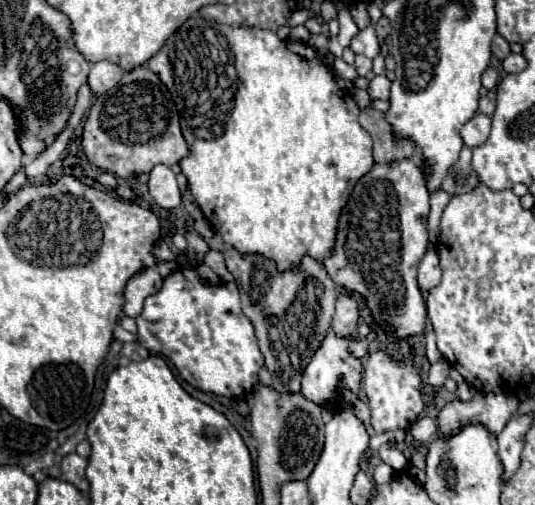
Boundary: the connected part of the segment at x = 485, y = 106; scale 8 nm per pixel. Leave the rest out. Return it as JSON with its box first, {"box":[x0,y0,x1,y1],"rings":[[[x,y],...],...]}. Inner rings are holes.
{"box":[478,90,496,116],"rings":[[[490,90],[486,96],[480,98],[480,108],[478,108],[478,112],[492,116],[492,114],[494,114],[494,108],[496,108],[496,92]]]}

